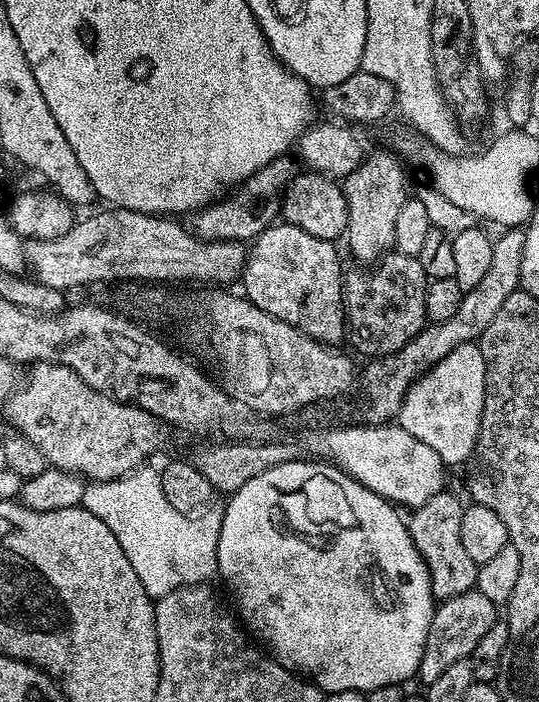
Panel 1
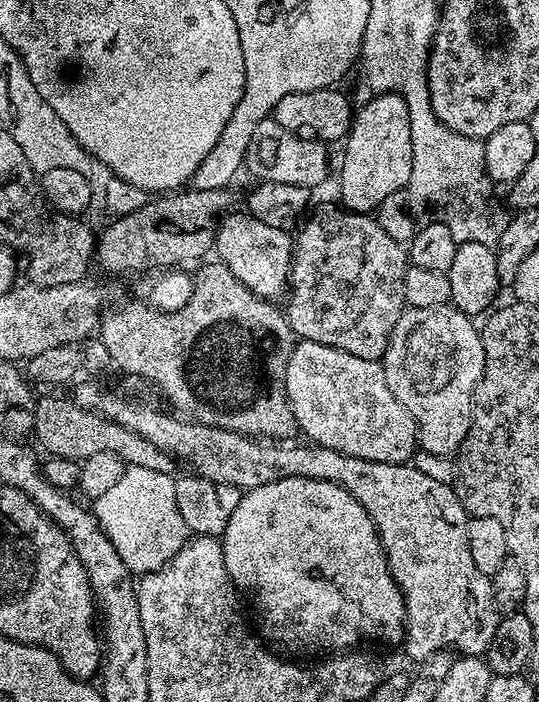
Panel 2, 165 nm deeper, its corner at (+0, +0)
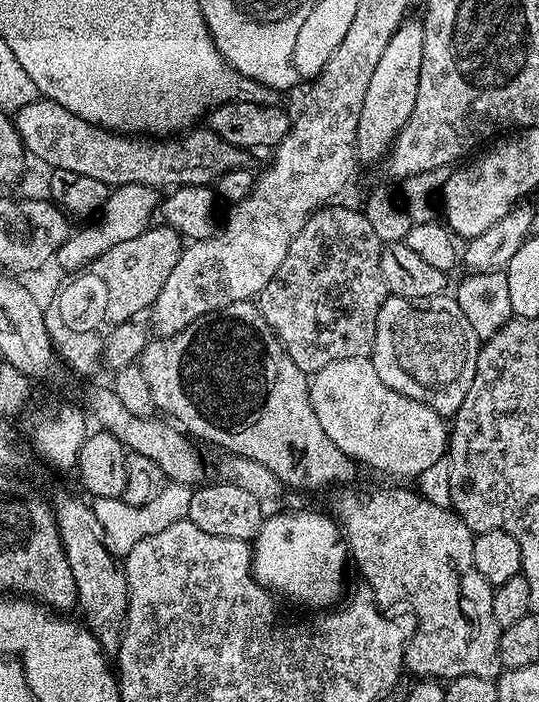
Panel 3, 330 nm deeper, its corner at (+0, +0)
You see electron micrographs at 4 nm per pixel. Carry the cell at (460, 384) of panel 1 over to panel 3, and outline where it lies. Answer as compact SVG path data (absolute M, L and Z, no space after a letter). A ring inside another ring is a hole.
M445 294L425 300L407 300L401 296L389 295L378 310L370 359L374 370L378 370L378 378L382 378L382 382L386 382L390 390L430 406L442 417L452 418L462 406L462 398L466 398L470 382L474 382L474 370L478 366L481 343L466 314L462 314L458 302L451 295Z

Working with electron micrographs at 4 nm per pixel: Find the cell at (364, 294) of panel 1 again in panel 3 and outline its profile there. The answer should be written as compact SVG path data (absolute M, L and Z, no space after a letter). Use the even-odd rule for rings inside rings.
M336 206L319 208L308 219L306 226L298 230L298 238L290 242L290 250L286 258L282 258L282 266L278 266L274 278L266 282L258 297L262 318L266 318L286 354L294 358L294 366L306 374L314 374L330 362L371 357L378 310L390 295L382 276L382 241L378 234L374 234L370 218L357 209L355 212L352 208L332 207Z

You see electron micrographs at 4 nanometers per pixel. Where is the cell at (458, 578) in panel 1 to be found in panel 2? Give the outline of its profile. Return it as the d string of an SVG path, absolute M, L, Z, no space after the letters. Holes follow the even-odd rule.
M96 384L80 385L72 398L80 408L90 409L92 412L108 417L142 435L163 452L175 456L179 461L184 460L192 467L189 469L195 475L215 484L247 490L282 479L290 479L291 476L340 484L368 511L368 516L374 522L377 534L380 535L388 559L388 568L392 571L394 582L400 587L400 593L404 595L405 621L402 648L408 651L412 662L425 660L430 658L432 652L445 650L451 650L461 656L484 656L487 653L490 642L494 638L494 630L499 626L502 616L492 597L490 577L482 574L478 566L474 566L474 558L470 554L470 542L466 542L470 517L464 504L456 496L455 487L451 483L443 484L438 477L431 476L420 468L412 468L411 463L387 464L363 460L347 456L338 450L309 446L307 443L291 448L291 443L288 442L261 442L251 436L197 424L174 414L171 414L172 416L164 414L146 404L128 400L112 392L105 392Z

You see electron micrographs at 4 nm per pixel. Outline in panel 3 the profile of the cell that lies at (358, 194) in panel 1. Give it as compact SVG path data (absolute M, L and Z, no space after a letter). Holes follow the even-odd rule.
M405 19L404 23L390 38L374 75L370 77L370 86L366 89L366 99L362 102L362 114L358 114L358 138L356 155L361 161L383 161L396 141L396 136L406 126L414 102L418 99L418 74L422 70L422 38L424 37L423 19Z

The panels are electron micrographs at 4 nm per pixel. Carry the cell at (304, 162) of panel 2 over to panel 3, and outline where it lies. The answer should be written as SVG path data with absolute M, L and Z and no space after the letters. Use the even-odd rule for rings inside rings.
M37 98L30 106L22 106L14 114L14 123L29 157L37 156L52 170L70 170L73 174L87 174L112 188L171 190L180 186L215 185L221 176L243 168L249 163L247 151L218 138L211 128L196 126L175 138L149 138L143 134L111 132L97 124L70 114L58 102Z

